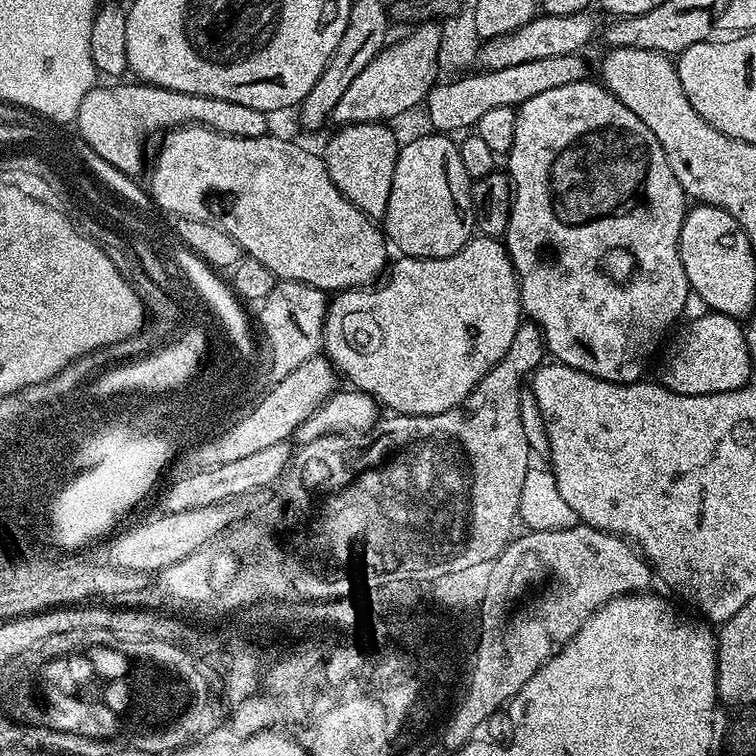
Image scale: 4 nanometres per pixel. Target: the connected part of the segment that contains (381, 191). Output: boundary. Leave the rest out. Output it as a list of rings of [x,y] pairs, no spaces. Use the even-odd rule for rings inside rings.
[[[384,122],[345,124],[335,129],[328,149],[322,152],[328,176],[353,206],[369,218],[383,217],[390,202],[390,186],[394,182],[394,166],[401,145]]]

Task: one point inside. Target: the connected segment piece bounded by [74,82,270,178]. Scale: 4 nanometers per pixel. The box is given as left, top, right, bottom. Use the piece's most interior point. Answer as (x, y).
(116, 122)

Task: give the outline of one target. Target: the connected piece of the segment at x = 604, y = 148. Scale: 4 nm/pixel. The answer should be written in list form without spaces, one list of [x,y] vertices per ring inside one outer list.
[[[587,79],[570,82],[570,86],[554,86],[554,90],[545,90],[516,108],[514,146],[510,146],[506,154],[506,171],[508,179],[512,181],[512,209],[502,243],[516,271],[523,315],[539,326],[551,359],[599,380],[634,384],[643,377],[640,376],[644,372],[643,364],[651,358],[652,351],[660,343],[665,343],[664,335],[668,327],[679,316],[685,315],[684,307],[690,289],[680,257],[680,231],[686,215],[686,197],[678,178],[674,178],[674,170],[670,170],[670,162],[666,162],[666,154],[658,138],[654,138],[646,122],[642,122],[642,118],[638,118],[638,114],[626,107],[603,83],[592,83],[591,79]]]

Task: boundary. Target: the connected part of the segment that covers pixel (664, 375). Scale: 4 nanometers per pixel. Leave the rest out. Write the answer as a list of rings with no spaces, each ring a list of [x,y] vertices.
[[[709,311],[687,322],[674,340],[669,341],[659,383],[683,396],[708,396],[710,393],[733,392],[751,381],[754,366],[749,358],[745,329],[735,317]]]

